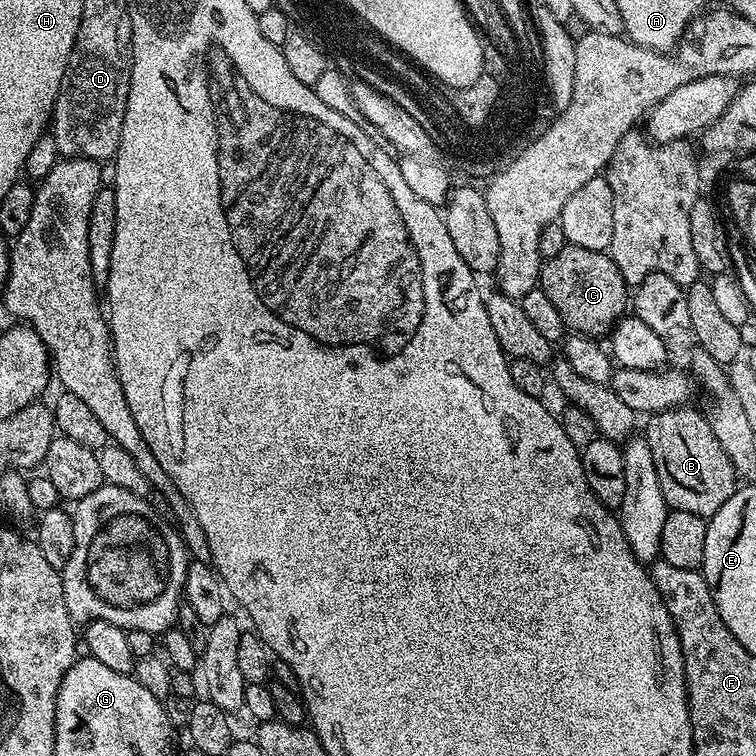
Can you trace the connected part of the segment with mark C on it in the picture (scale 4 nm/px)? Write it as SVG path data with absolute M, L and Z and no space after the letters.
M567 243L562 250L553 257L545 259L540 265L540 283L538 285L554 302L558 314L562 314L562 322L565 329L582 336L604 338L611 333L612 325L625 315L630 304L630 285L622 278L618 266L613 262L608 252L598 250L586 250L582 246L574 246Z

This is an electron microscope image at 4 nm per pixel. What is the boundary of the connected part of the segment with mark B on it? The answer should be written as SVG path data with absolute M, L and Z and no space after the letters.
M692 406L671 408L665 412L655 413L648 424L646 439L650 446L650 454L654 454L654 470L658 470L658 486L662 486L662 498L666 498L669 509L673 512L698 514L711 518L731 496L738 487L738 477L726 450L714 438L714 430L710 426L707 415L702 411L695 412Z

